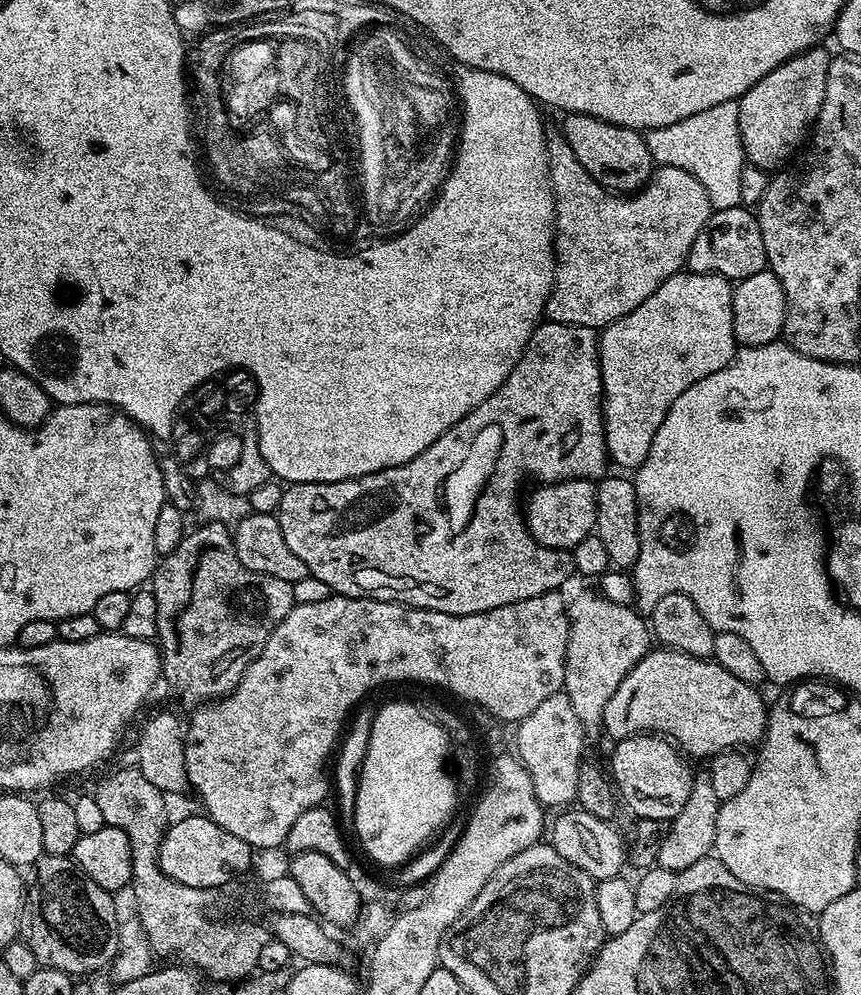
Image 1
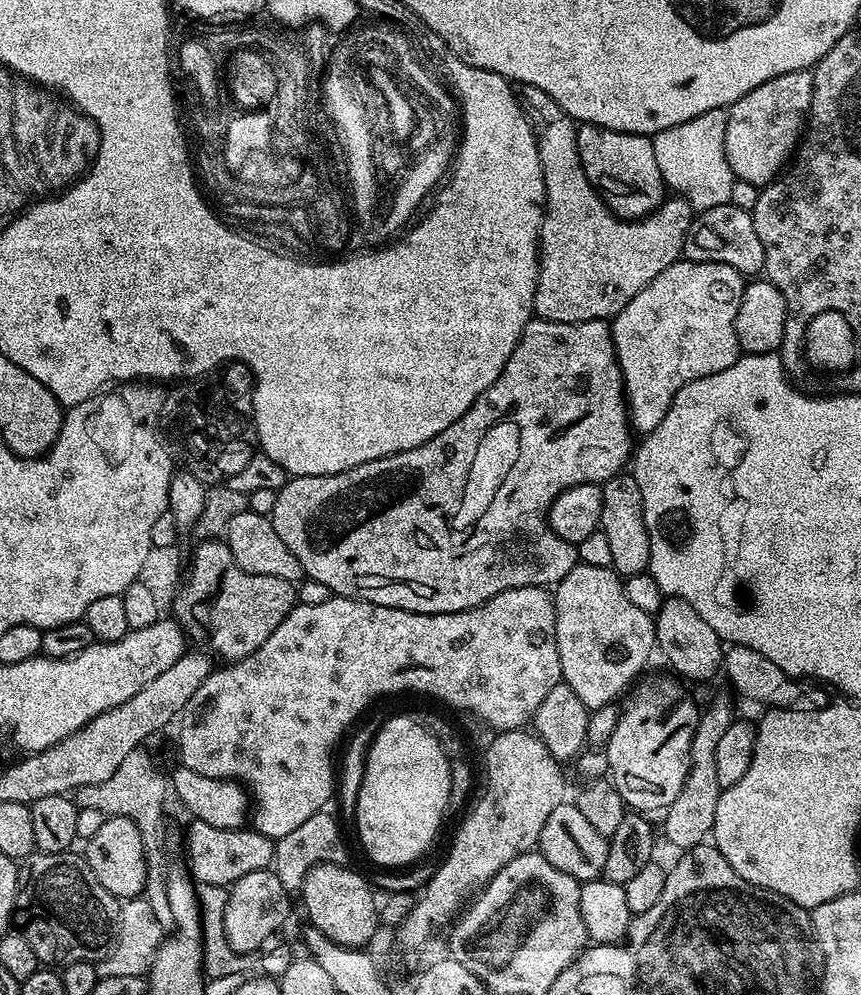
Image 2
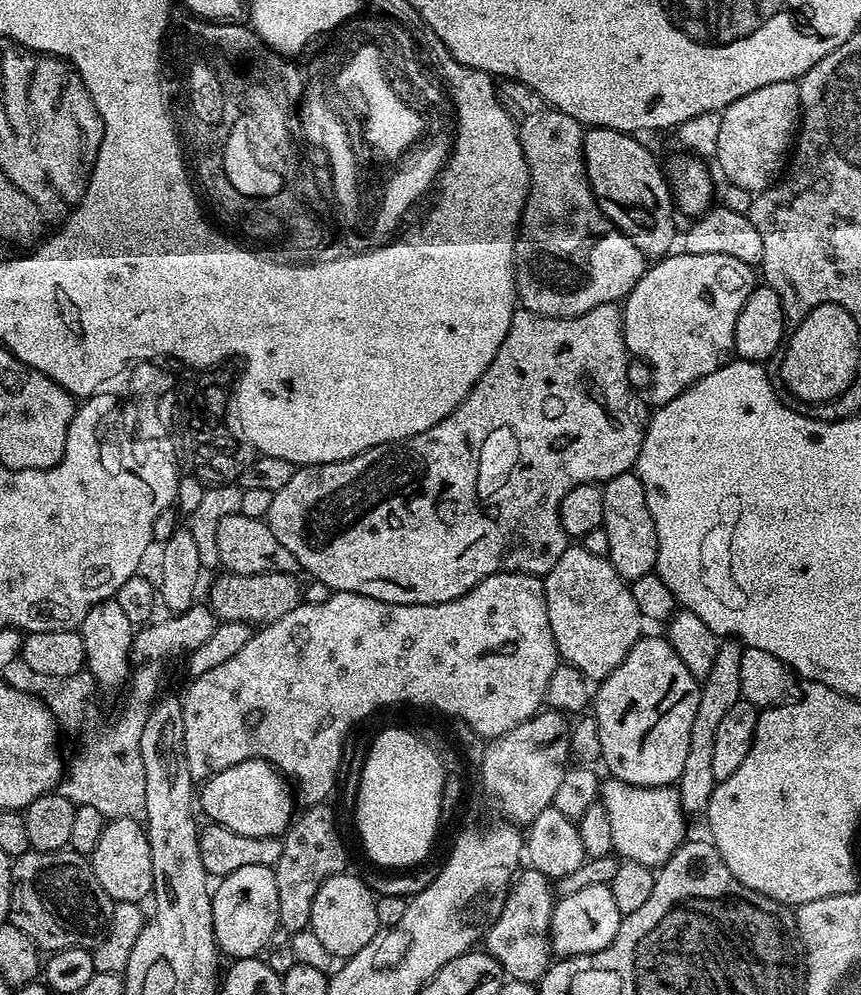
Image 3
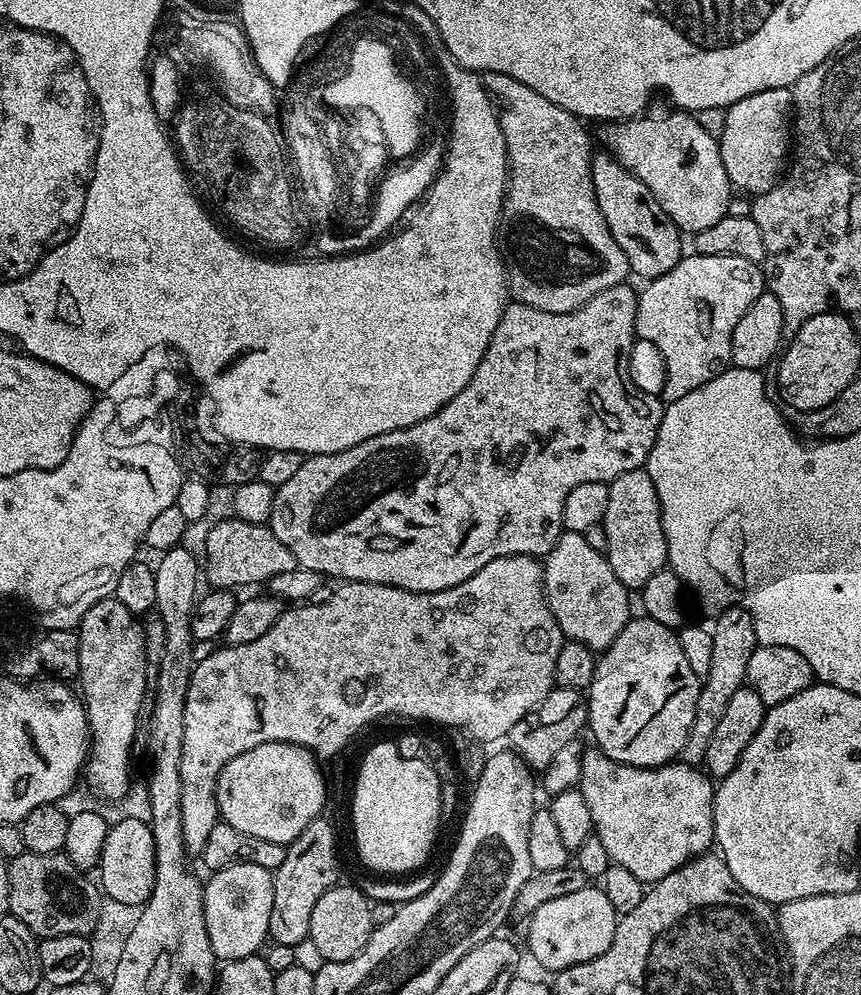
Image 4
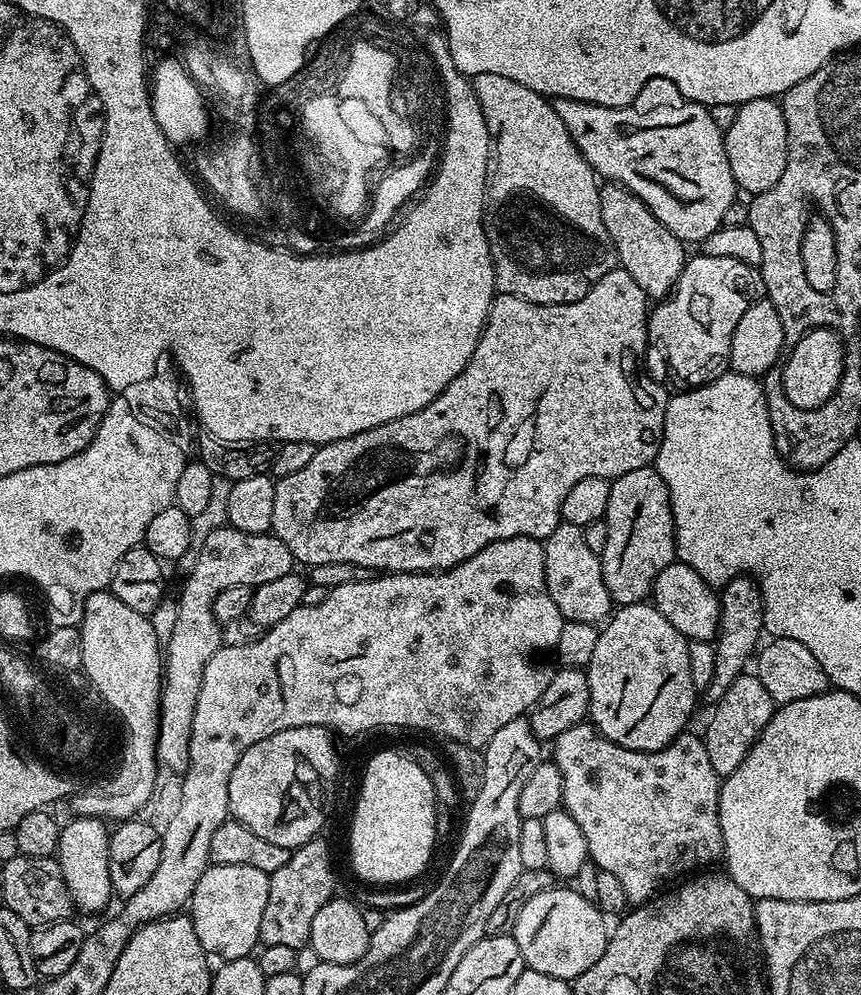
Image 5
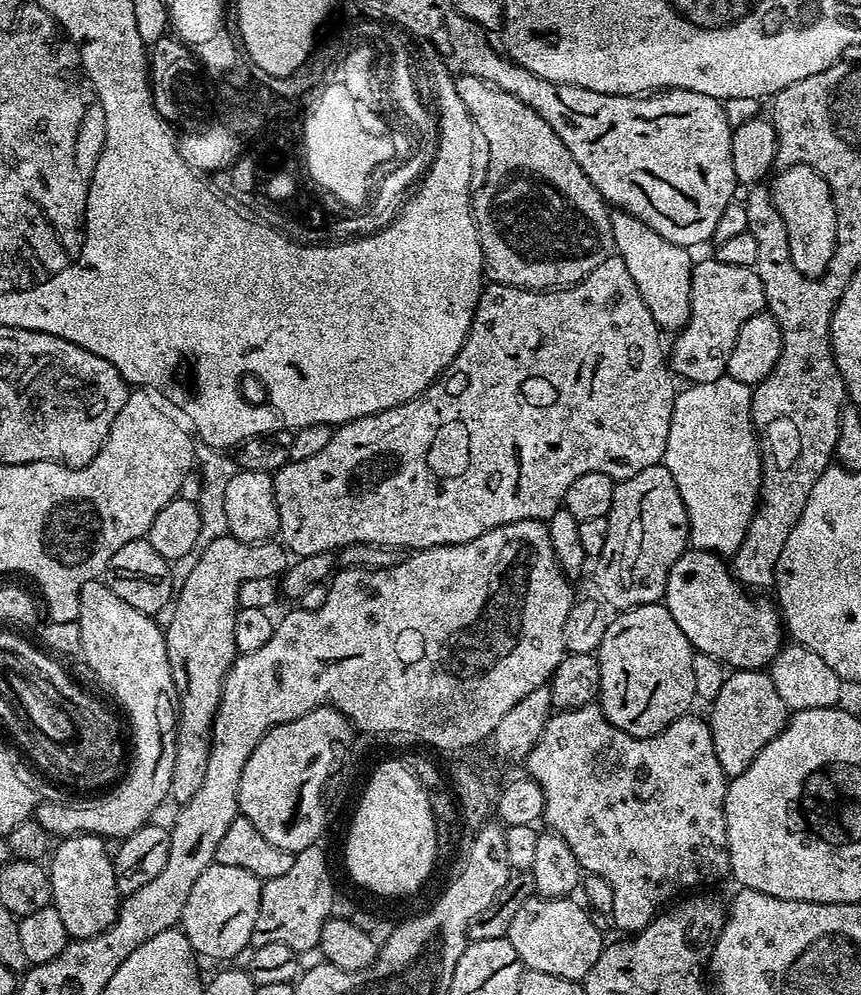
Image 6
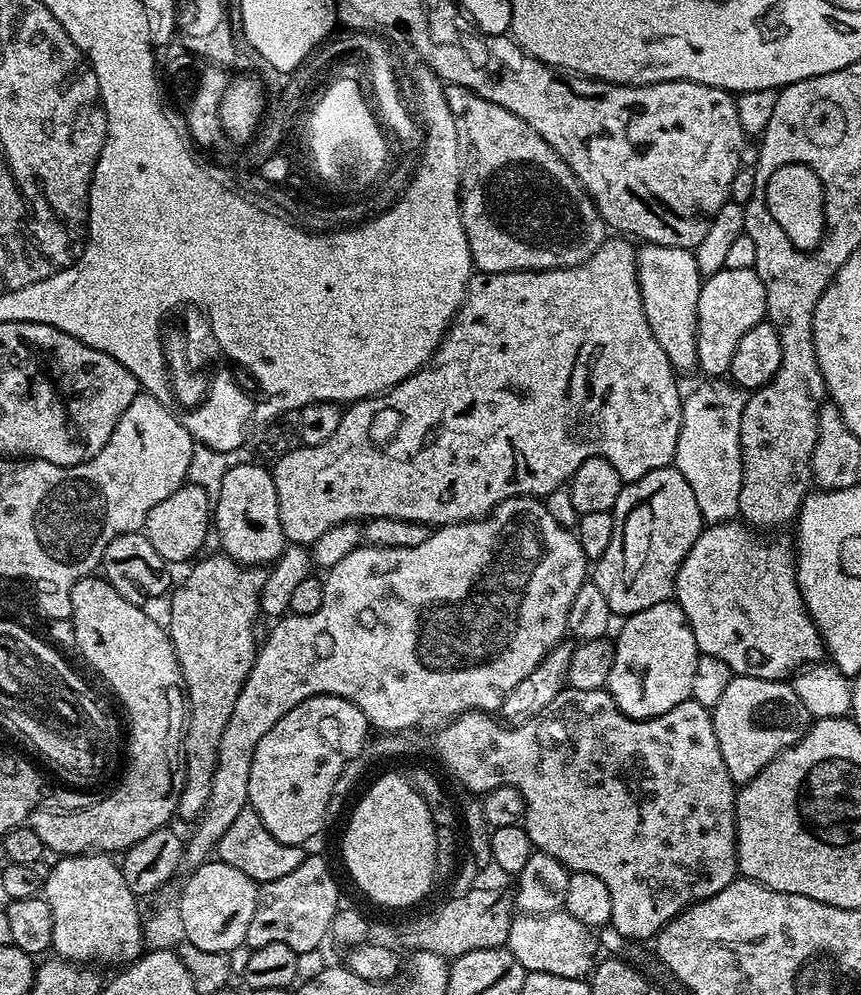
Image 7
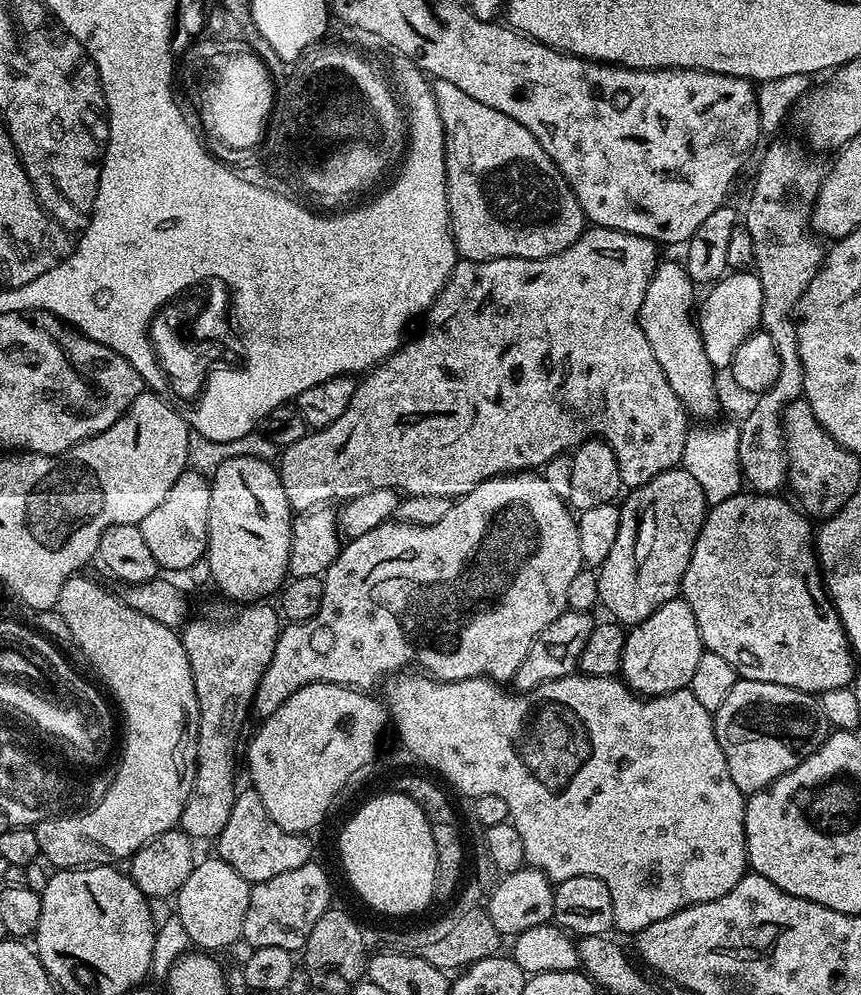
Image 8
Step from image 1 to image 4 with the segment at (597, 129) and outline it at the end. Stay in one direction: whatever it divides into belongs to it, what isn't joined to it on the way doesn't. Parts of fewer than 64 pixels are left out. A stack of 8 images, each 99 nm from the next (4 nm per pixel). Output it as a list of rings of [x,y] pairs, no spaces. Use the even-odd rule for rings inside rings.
[[[607,150],[597,151],[592,157],[592,181],[594,198],[598,198],[598,210],[602,210],[602,218],[606,218],[610,234],[614,234],[614,242],[622,246],[629,269],[635,275],[637,272],[638,275],[644,276],[645,281],[674,270],[674,266],[685,255],[686,244],[685,241],[684,244],[680,241],[680,227],[668,217],[662,206],[658,206],[646,182],[630,174]]]

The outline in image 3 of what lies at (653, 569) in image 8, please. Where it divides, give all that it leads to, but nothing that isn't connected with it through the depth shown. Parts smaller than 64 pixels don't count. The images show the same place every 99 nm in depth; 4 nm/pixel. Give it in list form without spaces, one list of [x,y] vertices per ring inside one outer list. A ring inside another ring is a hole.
[[[635,471],[623,472],[610,478],[604,485],[604,522],[602,527],[610,538],[608,561],[618,574],[629,582],[649,575],[656,567],[658,538],[654,530],[654,518],[646,506],[646,494]]]

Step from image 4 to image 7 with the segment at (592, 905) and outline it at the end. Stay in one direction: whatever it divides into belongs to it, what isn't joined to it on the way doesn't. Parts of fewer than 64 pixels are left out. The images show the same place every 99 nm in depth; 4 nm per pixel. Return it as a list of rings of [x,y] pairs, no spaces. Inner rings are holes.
[[[563,910],[537,916],[517,915],[512,921],[506,945],[518,958],[525,973],[558,974],[558,978],[587,977],[598,963],[597,933]]]

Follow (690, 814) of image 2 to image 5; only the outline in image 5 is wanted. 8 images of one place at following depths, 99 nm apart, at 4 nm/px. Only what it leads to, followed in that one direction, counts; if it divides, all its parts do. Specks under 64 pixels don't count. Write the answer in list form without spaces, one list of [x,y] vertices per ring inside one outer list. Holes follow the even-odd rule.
[[[751,575],[734,577],[729,584],[723,585],[719,597],[720,627],[714,641],[716,665],[714,666],[714,678],[710,680],[710,686],[706,689],[706,696],[709,696],[709,701],[712,702],[720,700],[722,694],[726,694],[726,690],[730,690],[733,682],[745,675],[747,668],[744,667],[747,664],[749,667],[750,661],[761,643],[760,636],[762,637],[764,632],[764,600],[760,596],[759,583]]]

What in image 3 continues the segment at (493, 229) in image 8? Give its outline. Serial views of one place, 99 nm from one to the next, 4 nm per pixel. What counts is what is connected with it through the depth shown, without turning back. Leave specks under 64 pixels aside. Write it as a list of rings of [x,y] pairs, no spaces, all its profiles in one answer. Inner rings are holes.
[[[551,106],[545,107],[543,110],[545,112],[530,113],[524,121],[521,119],[518,124],[522,154],[526,158],[526,166],[530,174],[530,190],[528,191],[528,201],[524,204],[524,212],[520,215],[520,226],[516,234],[516,298],[519,307],[530,310],[534,314],[569,320],[594,310],[594,306],[623,301],[624,297],[630,294],[630,290],[634,290],[638,278],[642,278],[646,267],[646,257],[642,254],[642,250],[638,250],[638,246],[634,246],[634,242],[630,242],[630,238],[626,238],[626,234],[622,234],[622,230],[618,230],[605,218],[594,198],[588,175],[584,169],[585,129],[574,118],[570,118],[570,114],[562,114],[558,109]]]

